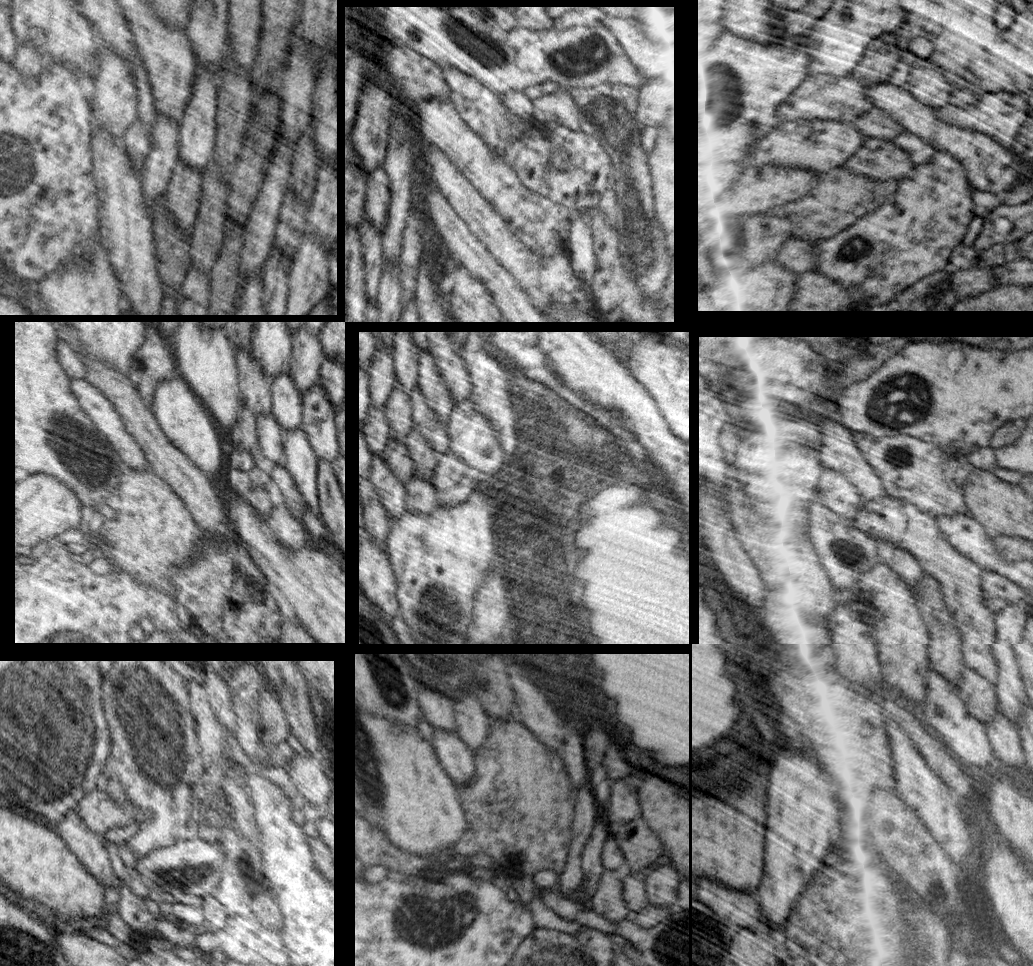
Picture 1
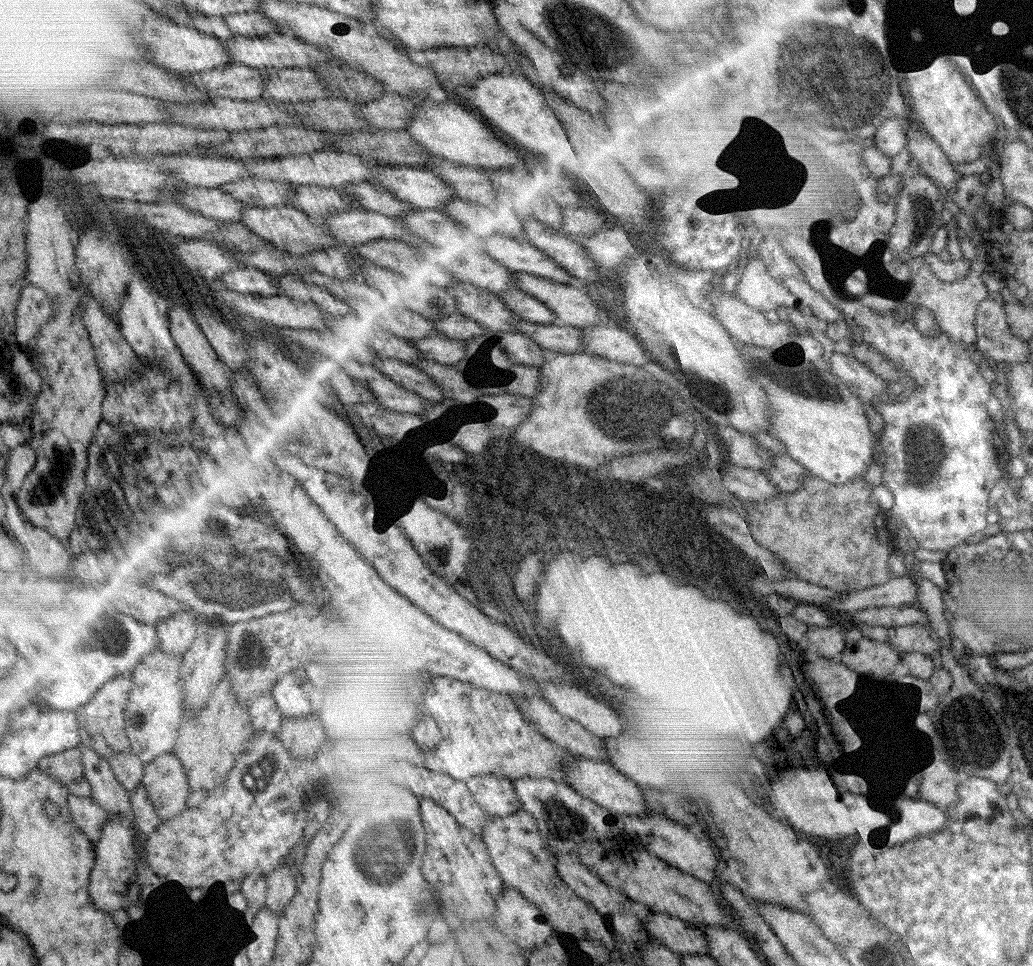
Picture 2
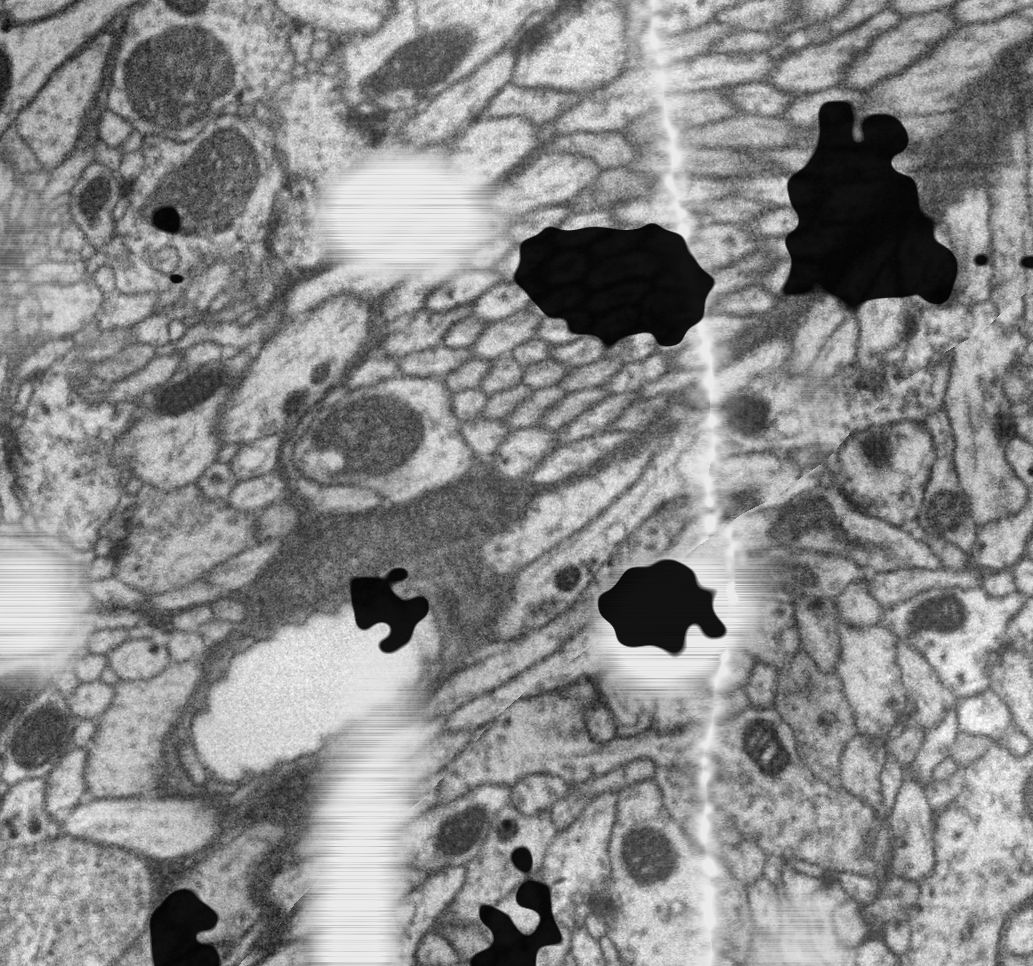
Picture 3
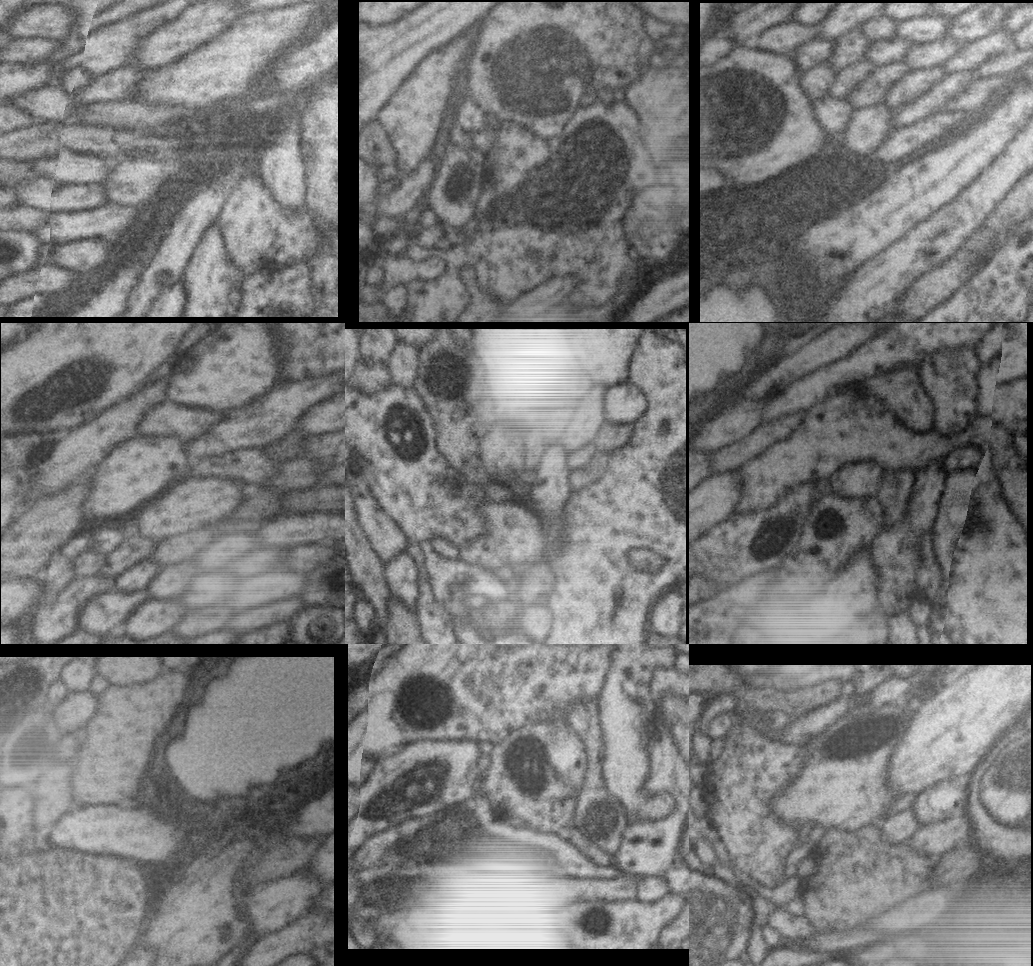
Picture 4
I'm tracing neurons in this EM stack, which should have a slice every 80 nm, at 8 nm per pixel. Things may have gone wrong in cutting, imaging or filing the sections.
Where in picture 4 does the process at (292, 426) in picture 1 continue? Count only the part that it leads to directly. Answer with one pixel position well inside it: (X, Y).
(173, 580)

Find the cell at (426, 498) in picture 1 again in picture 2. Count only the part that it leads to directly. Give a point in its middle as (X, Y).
(522, 380)

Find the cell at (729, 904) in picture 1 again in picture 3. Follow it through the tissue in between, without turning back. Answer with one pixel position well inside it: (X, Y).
(67, 783)

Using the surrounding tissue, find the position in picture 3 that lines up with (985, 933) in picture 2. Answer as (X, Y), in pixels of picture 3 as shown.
(32, 934)

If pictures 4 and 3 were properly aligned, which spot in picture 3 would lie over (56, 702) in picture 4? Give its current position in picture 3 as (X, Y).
(58, 694)

